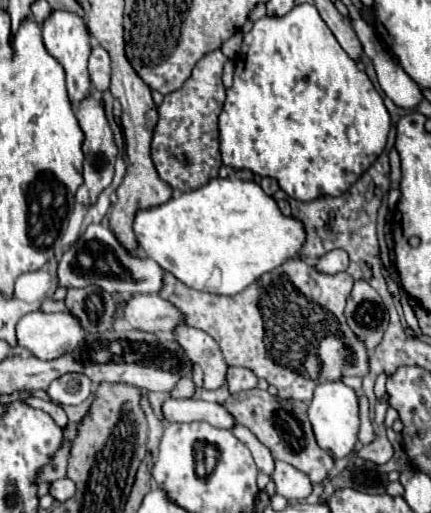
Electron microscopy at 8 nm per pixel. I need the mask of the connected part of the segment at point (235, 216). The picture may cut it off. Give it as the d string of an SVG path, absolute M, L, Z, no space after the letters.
M215 177L195 191L179 193L159 207L139 211L133 231L145 255L157 261L165 271L173 273L187 287L217 295L237 295L255 283L263 273L269 273L275 267L295 259L307 237L303 223L295 217L285 217L275 199L269 197L257 181L231 177Z

